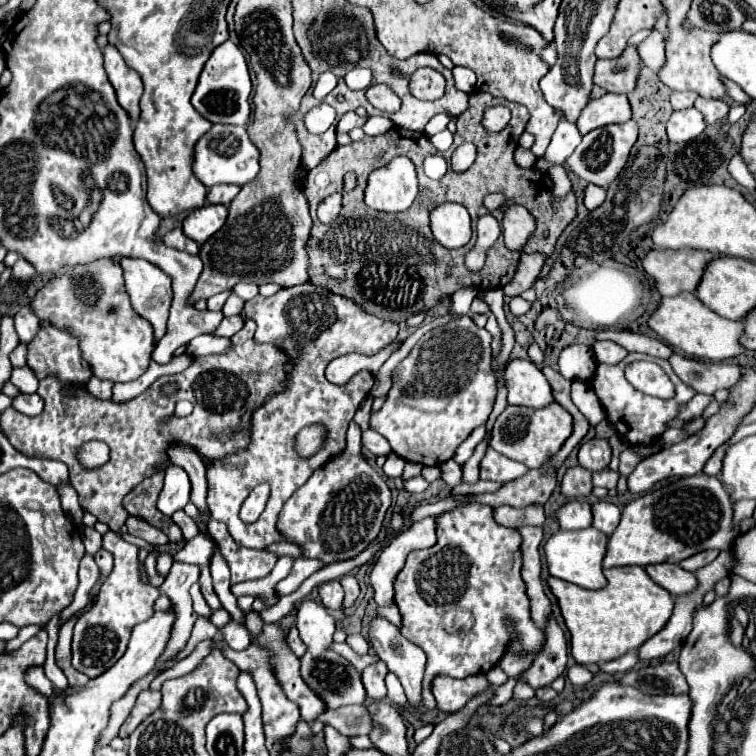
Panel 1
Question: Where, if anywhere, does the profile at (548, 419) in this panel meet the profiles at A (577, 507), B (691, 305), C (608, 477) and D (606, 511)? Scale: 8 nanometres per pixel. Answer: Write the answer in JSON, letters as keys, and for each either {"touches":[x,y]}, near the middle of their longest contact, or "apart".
{"A":"apart","B":"apart","C":"apart","D":"apart"}

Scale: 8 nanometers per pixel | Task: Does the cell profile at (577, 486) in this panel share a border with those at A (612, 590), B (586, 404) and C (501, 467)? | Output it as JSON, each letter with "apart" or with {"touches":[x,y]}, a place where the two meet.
{"A":"apart","B":"apart","C":"apart"}

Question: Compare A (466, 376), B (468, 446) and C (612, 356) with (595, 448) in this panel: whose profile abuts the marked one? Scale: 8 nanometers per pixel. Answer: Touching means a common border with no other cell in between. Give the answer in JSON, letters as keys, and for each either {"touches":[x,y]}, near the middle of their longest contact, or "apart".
{"A":"apart","B":"apart","C":"apart"}

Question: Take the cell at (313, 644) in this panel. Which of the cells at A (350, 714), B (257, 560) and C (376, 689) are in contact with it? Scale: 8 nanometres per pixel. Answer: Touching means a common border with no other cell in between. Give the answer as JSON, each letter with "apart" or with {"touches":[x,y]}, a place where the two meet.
{"A":{"touches":[347,704]},"B":"apart","C":{"touches":[363,686]}}

